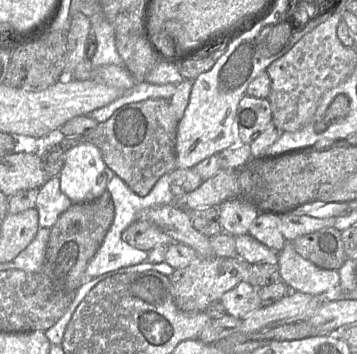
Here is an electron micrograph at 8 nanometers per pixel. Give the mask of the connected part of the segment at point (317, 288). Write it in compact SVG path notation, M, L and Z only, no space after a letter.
M291 243L278 253L278 267L280 280L293 292L328 295L338 289L340 277L337 270L320 268L304 259Z

